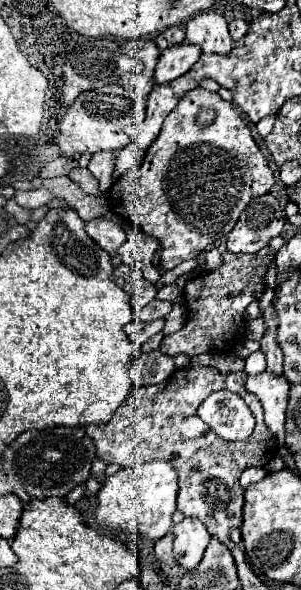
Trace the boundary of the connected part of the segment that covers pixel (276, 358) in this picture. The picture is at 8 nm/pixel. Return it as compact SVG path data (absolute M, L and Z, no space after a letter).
M267 308L263 316L265 316L267 330L265 330L265 336L261 340L261 352L267 358L267 372L273 372L275 376L281 376L283 374L283 352L277 346L277 340L275 340L277 324L273 324L273 310Z

